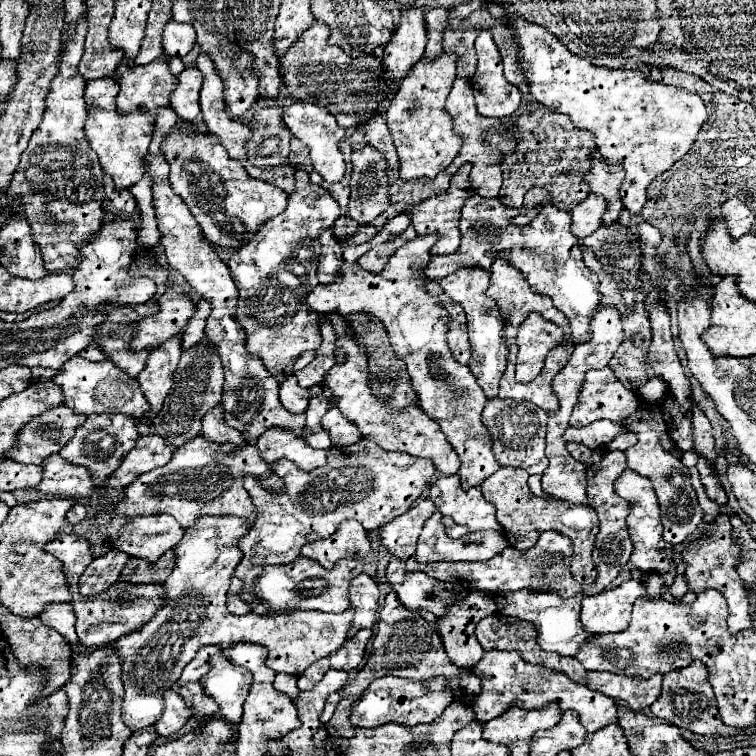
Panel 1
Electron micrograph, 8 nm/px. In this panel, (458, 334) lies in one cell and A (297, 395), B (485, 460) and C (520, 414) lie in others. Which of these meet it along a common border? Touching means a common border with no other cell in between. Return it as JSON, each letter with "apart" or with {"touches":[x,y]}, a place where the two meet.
{"A":"apart","B":{"touches":[447,324]},"C":"apart"}

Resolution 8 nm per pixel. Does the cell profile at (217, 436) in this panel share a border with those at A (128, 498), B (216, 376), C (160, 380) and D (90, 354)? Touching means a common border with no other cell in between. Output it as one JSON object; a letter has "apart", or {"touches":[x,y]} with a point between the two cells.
{"A":{"touches":[223,443]},"B":{"touches":[205,415]},"C":"apart","D":"apart"}

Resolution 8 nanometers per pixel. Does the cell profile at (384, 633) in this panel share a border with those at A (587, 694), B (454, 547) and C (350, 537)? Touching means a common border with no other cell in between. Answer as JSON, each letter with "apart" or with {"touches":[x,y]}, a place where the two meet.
{"A":{"touches":[479,682]},"B":"apart","C":"apart"}

